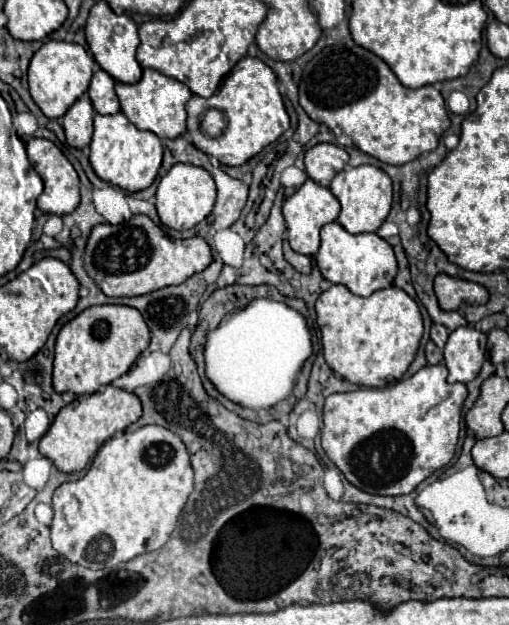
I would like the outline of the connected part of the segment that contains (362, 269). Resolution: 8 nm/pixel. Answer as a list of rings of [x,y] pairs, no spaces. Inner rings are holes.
[[[327,223],[321,229],[321,247],[315,255],[315,261],[327,281],[333,285],[345,285],[351,293],[361,297],[369,297],[383,287],[391,287],[397,275],[397,259],[385,239],[381,239],[377,233],[353,235],[339,223]]]

